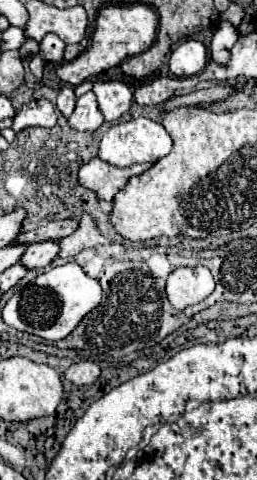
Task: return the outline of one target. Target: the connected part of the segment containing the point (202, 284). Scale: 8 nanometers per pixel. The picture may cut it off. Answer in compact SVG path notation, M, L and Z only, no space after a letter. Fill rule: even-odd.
M207 266L177 268L167 278L167 298L177 310L205 300L213 290L215 280Z

